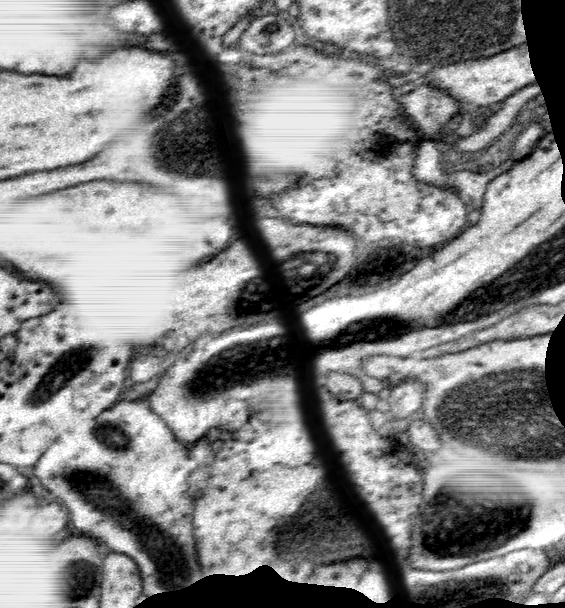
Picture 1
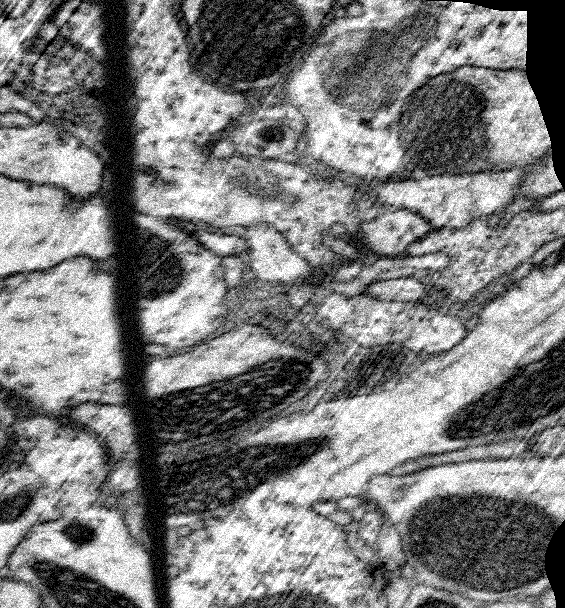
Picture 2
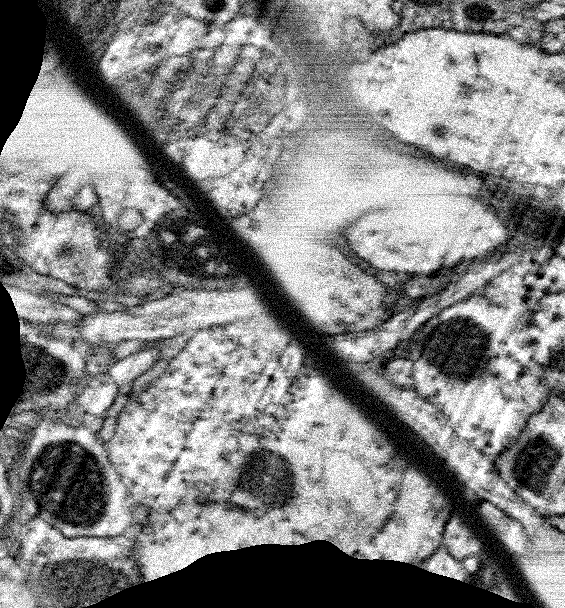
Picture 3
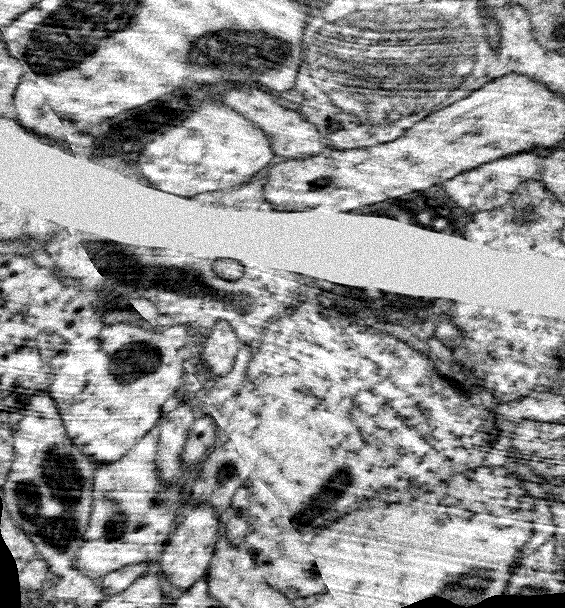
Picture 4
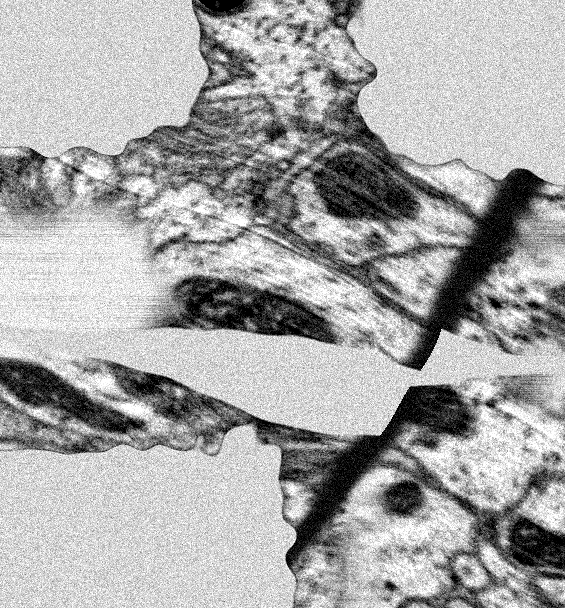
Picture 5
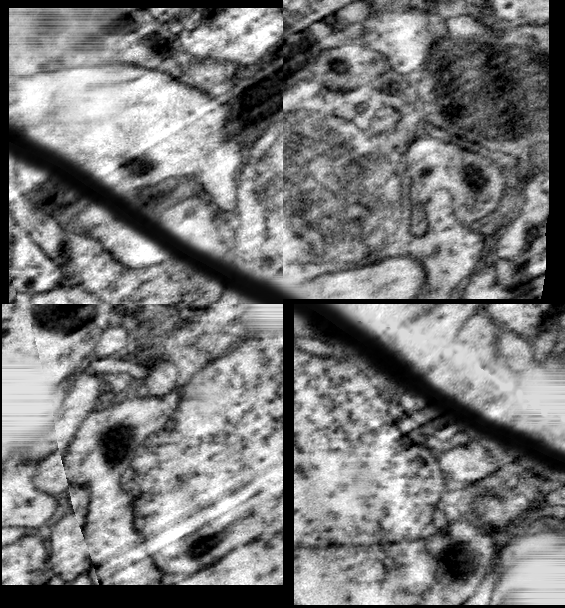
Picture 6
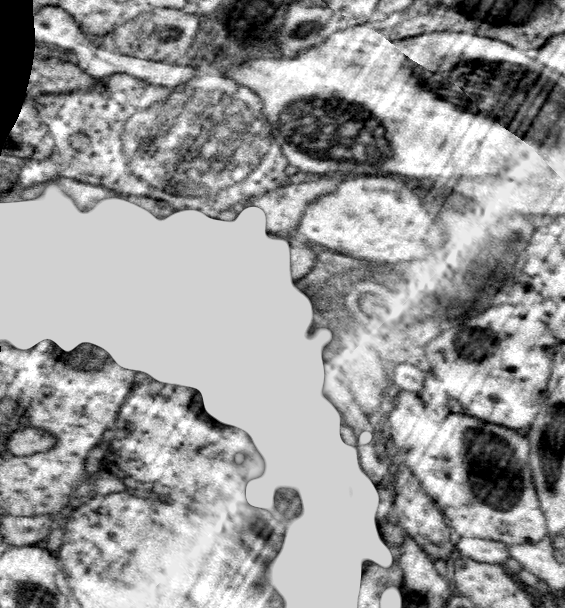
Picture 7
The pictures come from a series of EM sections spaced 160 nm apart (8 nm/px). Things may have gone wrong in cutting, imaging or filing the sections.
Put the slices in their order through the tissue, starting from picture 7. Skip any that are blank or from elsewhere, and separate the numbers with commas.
7, 4, 6, 3, 5, 1, 2

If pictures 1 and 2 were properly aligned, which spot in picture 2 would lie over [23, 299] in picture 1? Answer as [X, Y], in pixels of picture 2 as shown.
[19, 398]

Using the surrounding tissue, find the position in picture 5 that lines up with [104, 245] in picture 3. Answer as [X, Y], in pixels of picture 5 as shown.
[60, 368]

